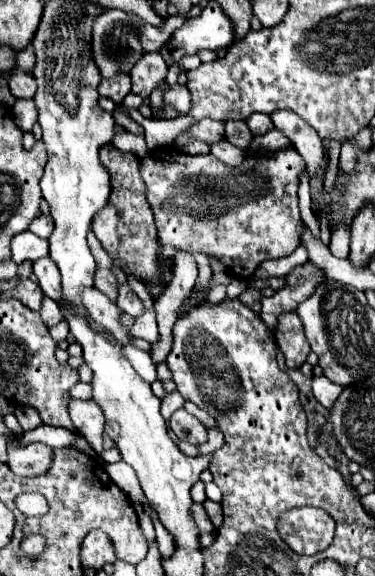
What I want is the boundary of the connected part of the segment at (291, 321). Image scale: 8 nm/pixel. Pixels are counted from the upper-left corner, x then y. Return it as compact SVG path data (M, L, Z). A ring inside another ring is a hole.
M296 311L282 313L278 317L274 337L276 337L280 351L286 357L288 367L300 367L306 361L306 357L310 353L310 345L306 341L304 327L302 327L302 321Z

